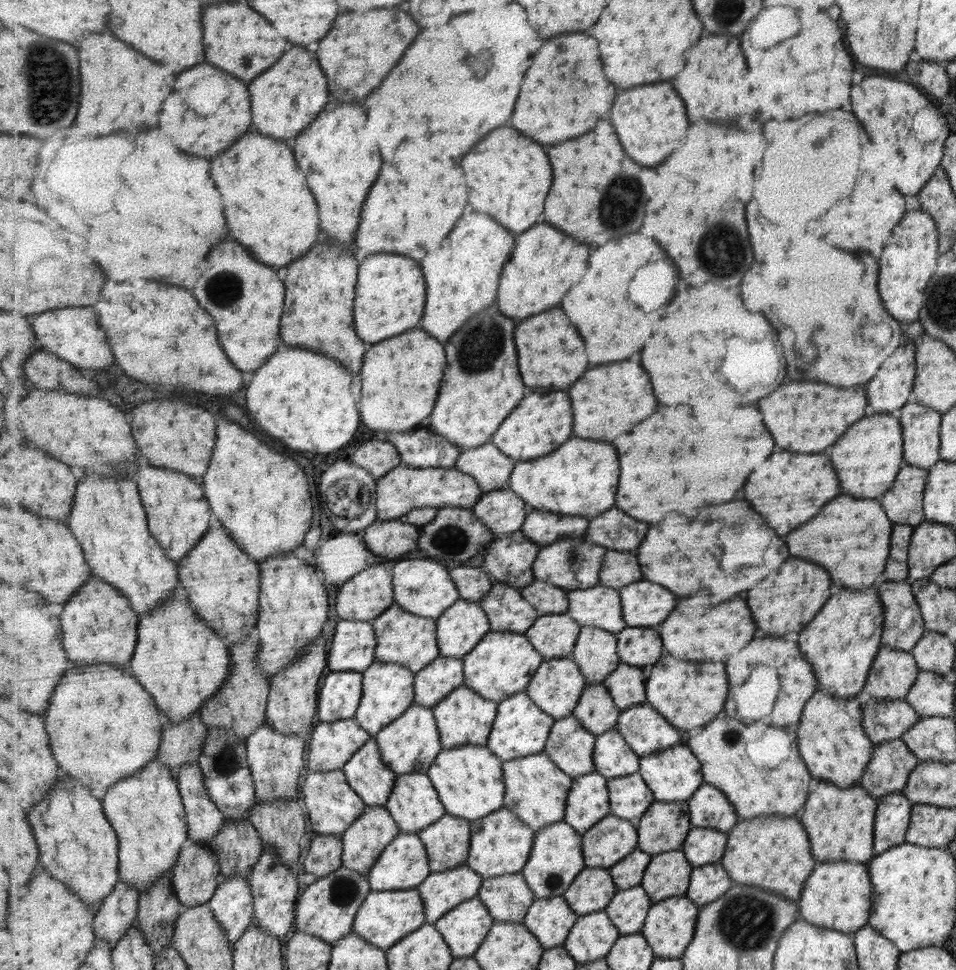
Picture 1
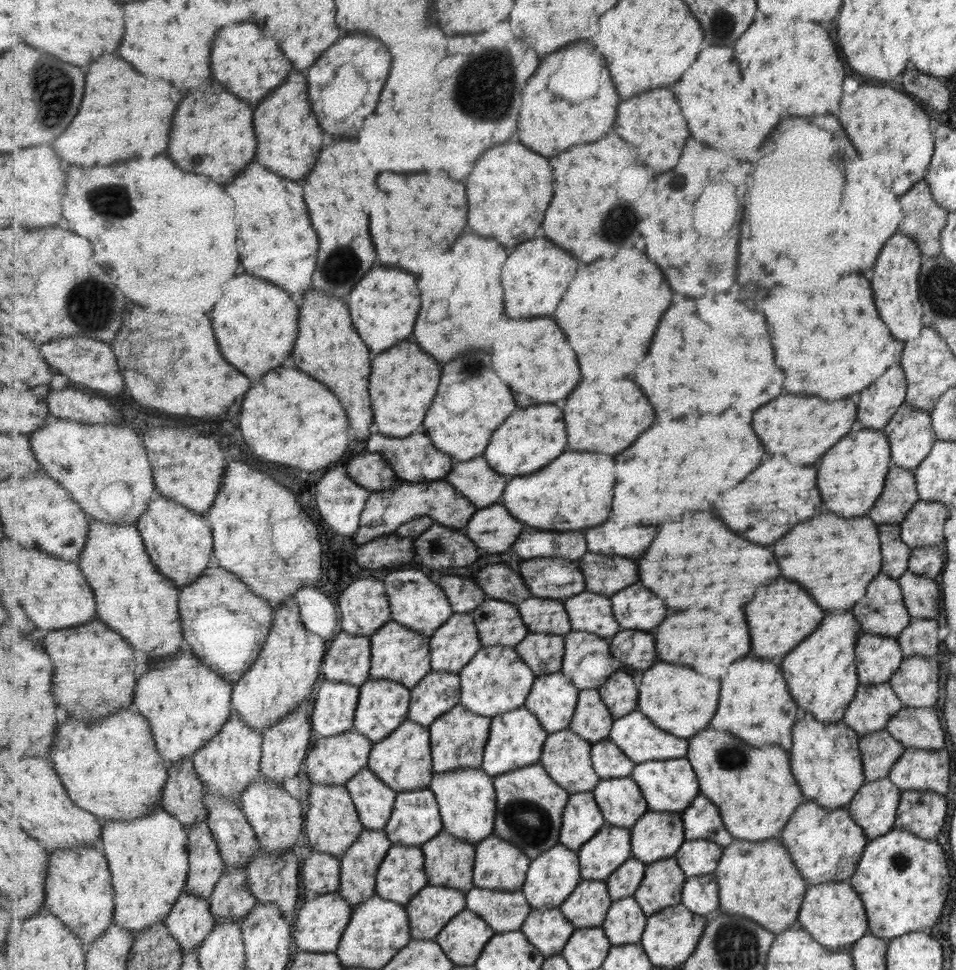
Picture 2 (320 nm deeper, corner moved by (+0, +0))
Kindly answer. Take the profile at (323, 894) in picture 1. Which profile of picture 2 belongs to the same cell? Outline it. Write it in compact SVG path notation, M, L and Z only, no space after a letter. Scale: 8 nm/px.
M340 891L319 895L305 901L298 912L298 920L294 922L293 938L298 950L305 952L334 953L340 947L345 929L352 919L354 907L349 904Z

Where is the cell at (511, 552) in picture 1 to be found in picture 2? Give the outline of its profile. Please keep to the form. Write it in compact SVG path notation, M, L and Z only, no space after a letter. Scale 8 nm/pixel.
M488 564L477 574L477 583L489 598L520 605L532 592L520 573L514 572L507 564Z

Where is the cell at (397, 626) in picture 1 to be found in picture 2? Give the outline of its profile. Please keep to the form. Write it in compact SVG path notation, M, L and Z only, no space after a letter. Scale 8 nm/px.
M391 620L371 637L371 641L372 667L370 674L373 679L393 680L412 690L432 671L429 636L417 633L403 624Z

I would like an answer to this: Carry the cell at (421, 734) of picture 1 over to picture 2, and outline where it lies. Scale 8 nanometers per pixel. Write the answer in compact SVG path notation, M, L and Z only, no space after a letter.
M408 718L388 738L374 744L367 767L398 793L430 787L435 772L429 727Z

